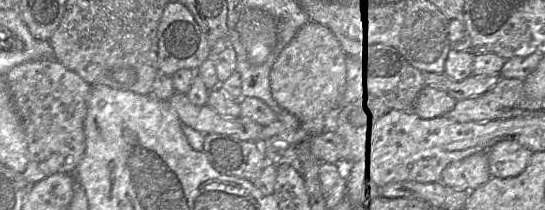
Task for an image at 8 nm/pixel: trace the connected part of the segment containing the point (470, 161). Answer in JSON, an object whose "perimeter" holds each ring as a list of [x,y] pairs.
{"perimeter":[[[486,151],[449,164],[441,175],[440,182],[456,191],[473,191],[490,179]]]}

